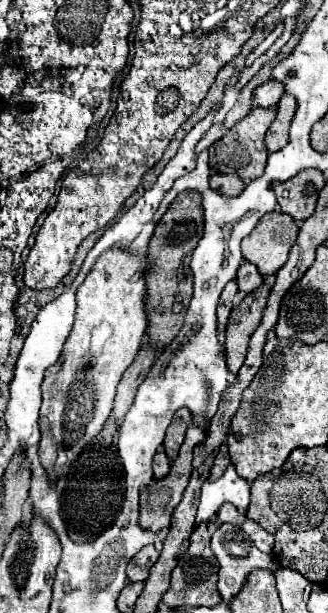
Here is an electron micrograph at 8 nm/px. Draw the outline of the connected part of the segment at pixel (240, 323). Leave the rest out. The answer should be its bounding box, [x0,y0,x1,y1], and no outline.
[225,284,269,374]

